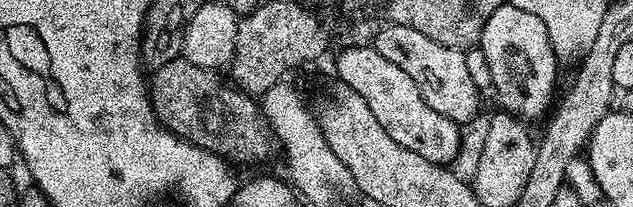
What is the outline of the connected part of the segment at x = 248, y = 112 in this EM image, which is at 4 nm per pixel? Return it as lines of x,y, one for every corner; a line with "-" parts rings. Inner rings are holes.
183,57
158,66
152,73
155,74
150,74
149,77
151,106
161,124
166,125
171,132
182,137
184,141
207,149
210,153
215,153
231,163
266,159
267,152
271,149
272,138
269,136
269,125
261,112
260,102
252,94
244,93
238,85
225,79
222,72
197,67
197,63
189,63

